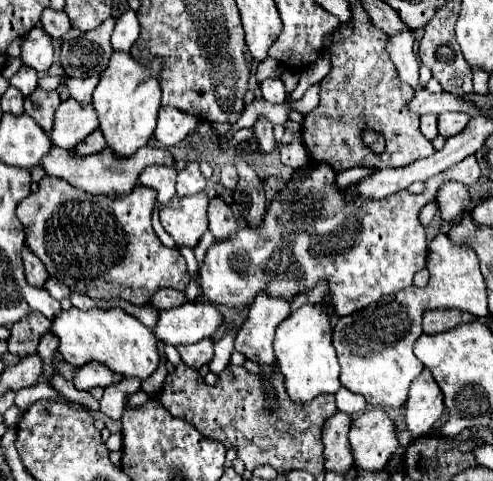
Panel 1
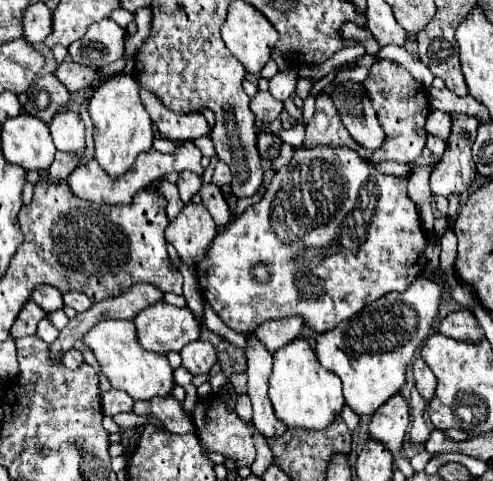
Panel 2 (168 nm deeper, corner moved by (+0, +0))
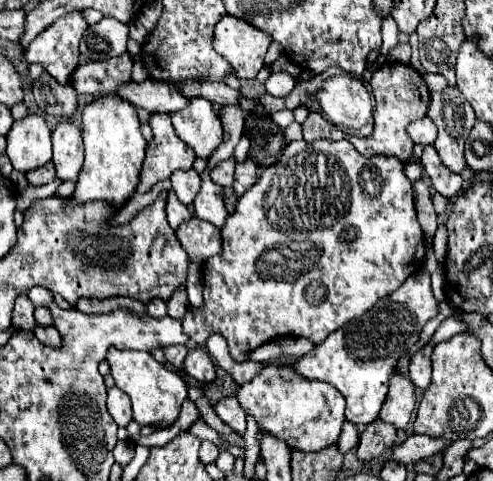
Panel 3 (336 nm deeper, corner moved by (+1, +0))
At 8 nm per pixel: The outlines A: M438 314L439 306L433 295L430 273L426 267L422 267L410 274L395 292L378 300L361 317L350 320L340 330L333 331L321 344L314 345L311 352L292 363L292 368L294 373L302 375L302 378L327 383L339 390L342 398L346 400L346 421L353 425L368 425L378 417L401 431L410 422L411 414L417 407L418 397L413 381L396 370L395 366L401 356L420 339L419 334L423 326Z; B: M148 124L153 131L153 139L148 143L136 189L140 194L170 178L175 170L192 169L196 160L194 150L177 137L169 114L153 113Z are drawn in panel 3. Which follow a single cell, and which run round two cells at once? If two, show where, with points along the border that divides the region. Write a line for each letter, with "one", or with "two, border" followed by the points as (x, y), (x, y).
A: two, border (395, 369), (389, 377), (386, 395), (380, 407), (378, 417)
B: one

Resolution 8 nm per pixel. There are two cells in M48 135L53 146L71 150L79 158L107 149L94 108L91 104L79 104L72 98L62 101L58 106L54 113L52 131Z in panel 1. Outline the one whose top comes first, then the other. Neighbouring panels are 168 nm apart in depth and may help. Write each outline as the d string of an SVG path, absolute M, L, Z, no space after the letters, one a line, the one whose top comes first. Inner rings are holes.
M72 98L61 102L54 113L52 131L48 133L53 146L71 150L99 129L98 115L91 104L82 105Z
M94 130L87 138L79 142L77 146L71 149L75 157L85 158L91 154L98 154L101 150L107 149L106 139L103 137L102 131Z

